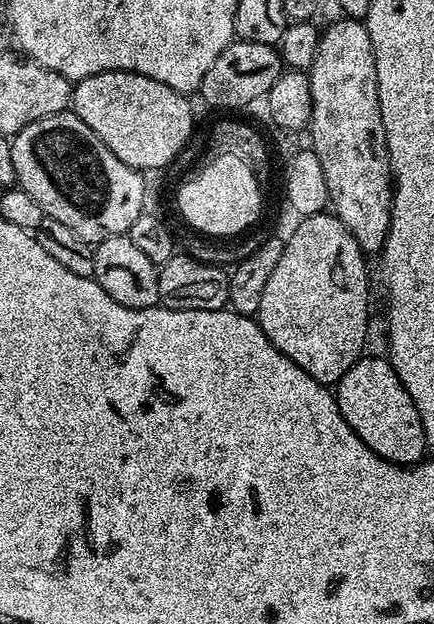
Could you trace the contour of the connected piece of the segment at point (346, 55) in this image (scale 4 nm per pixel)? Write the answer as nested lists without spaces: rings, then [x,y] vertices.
[[[338,17],[319,34],[318,51],[308,70],[312,85],[312,117],[308,128],[309,146],[320,157],[320,169],[324,169],[324,181],[330,190],[328,200],[333,214],[356,237],[363,252],[381,252],[386,244],[390,228],[390,210],[394,204],[394,188],[390,170],[390,154],[386,148],[384,121],[380,117],[378,82],[376,81],[376,57],[372,53],[372,41],[368,37],[365,22],[349,17]]]

